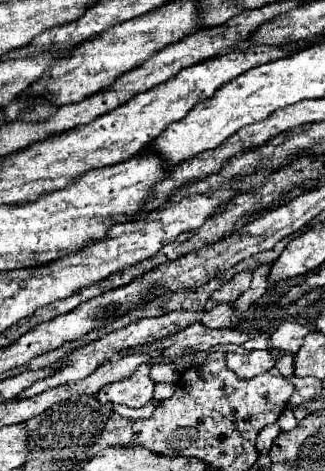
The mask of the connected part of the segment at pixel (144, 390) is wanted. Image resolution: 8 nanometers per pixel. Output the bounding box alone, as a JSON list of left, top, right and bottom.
[99,364,155,408]

